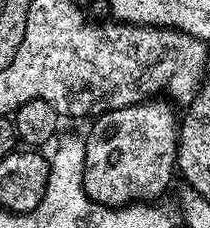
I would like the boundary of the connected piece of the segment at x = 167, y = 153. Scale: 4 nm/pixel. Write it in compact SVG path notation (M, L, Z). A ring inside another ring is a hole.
M148 104L127 106L126 112L113 109L110 113L114 124L120 125L125 121L130 128L141 129L141 133L112 133L97 141L89 140L84 146L84 190L91 201L101 207L119 209L133 203L155 202L155 197L162 196L172 181L172 169L174 173L178 165L178 133L175 128L156 129L160 125L160 117ZM151 129L156 130L151 133Z

